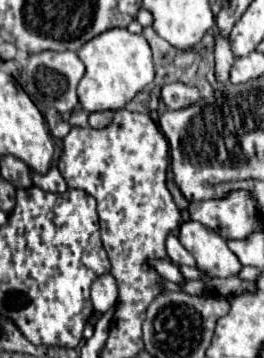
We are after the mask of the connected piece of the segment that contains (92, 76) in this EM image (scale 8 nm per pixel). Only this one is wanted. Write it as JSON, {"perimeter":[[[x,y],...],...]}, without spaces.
{"perimeter":[[[112,28],[98,34],[78,50],[78,56],[86,66],[86,74],[78,84],[78,98],[86,112],[120,110],[154,80],[154,62],[146,38],[126,28]]]}

